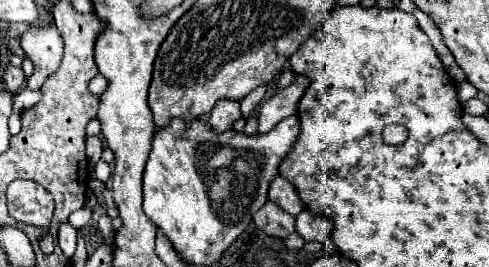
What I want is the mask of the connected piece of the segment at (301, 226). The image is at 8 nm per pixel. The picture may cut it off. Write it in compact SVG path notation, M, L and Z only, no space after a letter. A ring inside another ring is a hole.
M301 211L297 215L297 233L305 241L317 241L327 245L331 241L331 221L323 215L313 215L309 211Z

